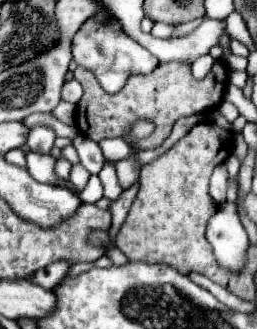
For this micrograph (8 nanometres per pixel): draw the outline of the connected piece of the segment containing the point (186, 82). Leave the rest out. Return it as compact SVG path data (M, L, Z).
M162 62L152 74L146 76L130 76L126 86L118 94L106 94L92 72L78 66L73 72L74 78L84 86L84 96L78 102L80 116L76 110L76 126L80 134L86 138L94 138L100 142L104 138L118 138L124 130L138 118L150 118L156 122L156 132L150 138L128 140L137 150L154 149L159 147L170 134L174 120L186 116L188 112L212 110L218 102L222 102L226 90L226 72L208 72L208 76L200 82L192 78L190 66L182 62Z

